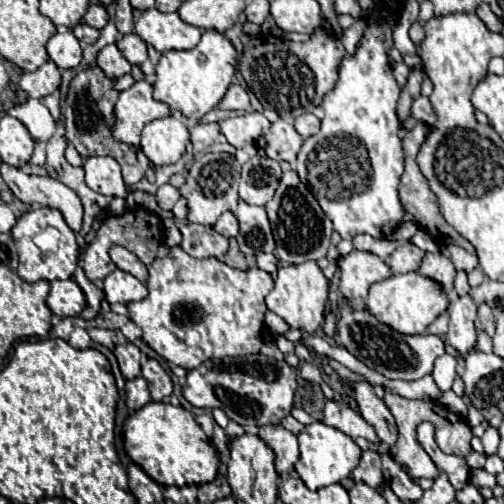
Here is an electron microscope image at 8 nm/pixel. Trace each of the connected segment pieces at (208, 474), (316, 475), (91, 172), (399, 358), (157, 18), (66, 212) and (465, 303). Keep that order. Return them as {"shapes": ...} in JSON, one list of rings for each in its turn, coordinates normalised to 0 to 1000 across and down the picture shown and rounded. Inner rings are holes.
{"shapes":[[[[294,798],[246,837],[246,893],[317,964],[397,964],[429,948],[433,901],[385,821],[333,798]]],[[[619,837],[603,845],[603,853],[591,861],[591,877],[595,877],[595,913],[587,917],[583,929],[615,972],[631,972],[639,964],[655,964],[690,948],[694,937],[710,925],[718,901],[718,893],[694,865],[671,857],[667,849],[647,845],[643,837]]],[[[183,310],[167,321],[171,365],[206,389],[222,393],[250,393],[254,373],[238,345],[238,325],[218,310]]],[[[679,611],[679,631],[671,643],[671,663],[683,690],[722,718],[730,730],[742,730],[766,750],[794,750],[794,754],[833,754],[861,734],[861,714],[881,702],[881,679],[869,667],[829,663],[829,667],[802,667],[782,659],[774,647],[750,639],[734,619],[706,619],[694,611]]],[[[298,16],[290,24],[266,20],[266,60],[270,67],[298,91],[306,91],[313,103],[329,103],[329,99],[377,99],[393,91],[393,79],[401,71],[397,56],[377,52],[369,44],[357,40],[353,28],[321,28],[310,16]]],[[[4,325],[4,353],[28,389],[52,405],[75,401],[95,413],[111,413],[123,421],[131,444],[159,460],[163,452],[163,401],[147,377],[127,369],[123,361],[99,349],[63,349],[48,345],[40,333]]],[[[897,583],[893,607],[889,607],[889,627],[893,627],[893,651],[889,651],[885,675],[917,706],[925,706],[944,683],[944,655],[940,655],[944,599],[937,595],[937,587]]]]}

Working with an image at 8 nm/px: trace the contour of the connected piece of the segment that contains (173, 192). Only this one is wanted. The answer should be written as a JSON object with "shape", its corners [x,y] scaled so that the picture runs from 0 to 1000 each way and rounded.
{"shape":[[[337,365],[317,369],[313,381],[310,381],[310,401],[313,401],[313,409],[321,417],[341,417],[341,409],[353,401],[353,393],[357,393],[353,377],[345,369],[337,369]]]}

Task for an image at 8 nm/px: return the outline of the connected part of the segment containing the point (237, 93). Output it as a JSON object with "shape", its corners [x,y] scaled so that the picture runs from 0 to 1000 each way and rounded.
{"shape":[[[460,167],[448,183],[448,190],[437,198],[433,206],[437,218],[480,218],[480,222],[496,222],[500,210],[496,210],[496,194],[492,194],[492,183],[476,171],[476,167]]]}

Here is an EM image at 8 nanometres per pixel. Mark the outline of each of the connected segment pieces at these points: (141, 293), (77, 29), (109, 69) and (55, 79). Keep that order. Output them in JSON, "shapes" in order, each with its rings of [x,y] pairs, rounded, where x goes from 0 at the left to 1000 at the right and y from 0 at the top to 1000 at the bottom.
{"shapes":[[[[226,536],[218,548],[206,552],[206,583],[218,603],[226,603],[226,599],[254,603],[254,599],[290,591],[294,575],[262,544],[254,544],[246,536]]],[[[159,44],[155,52],[147,52],[143,60],[147,60],[147,71],[159,79],[159,87],[163,87],[163,91],[187,87],[187,83],[190,83],[190,75],[198,71],[198,63],[194,63],[194,60],[179,56],[179,52],[175,52],[175,48],[167,48],[167,44]]],[[[218,87],[218,91],[198,99],[198,107],[194,107],[194,135],[202,135],[202,143],[218,159],[230,159],[230,155],[238,155],[238,151],[258,143],[258,123],[234,103],[230,87]]],[[[95,119],[87,131],[79,131],[67,143],[48,143],[36,171],[60,190],[60,194],[87,194],[115,179],[119,171],[119,139],[115,131]]]]}

